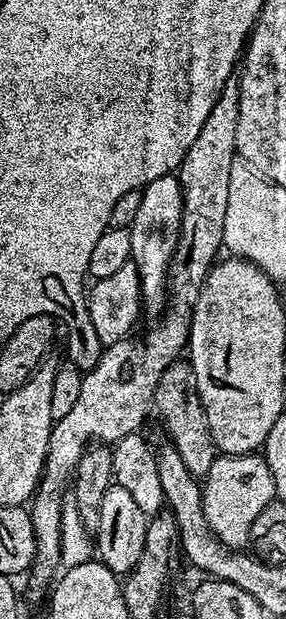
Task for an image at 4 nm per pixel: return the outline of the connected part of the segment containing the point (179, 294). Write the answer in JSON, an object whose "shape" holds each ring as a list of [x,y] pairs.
{"shape":[[[233,74],[228,77],[228,81],[224,81],[224,89],[220,89],[216,105],[212,105],[196,141],[192,141],[188,153],[184,153],[184,161],[176,172],[182,190],[182,220],[180,237],[176,241],[176,249],[168,265],[167,296],[160,314],[139,339],[127,337],[103,350],[99,363],[91,371],[83,374],[80,397],[74,408],[65,417],[54,421],[48,441],[46,463],[42,467],[42,478],[39,479],[38,488],[34,490],[34,497],[28,504],[36,537],[34,562],[31,563],[28,572],[30,587],[34,591],[45,592],[55,582],[63,566],[61,511],[68,484],[82,452],[95,441],[102,445],[113,445],[118,440],[135,434],[141,428],[138,426],[145,421],[146,414],[151,414],[154,390],[164,369],[179,362],[187,350],[196,297],[200,297],[204,281],[219,258],[218,251],[223,250],[224,216],[228,209],[228,173],[232,173],[232,165],[238,155],[236,125],[239,122],[240,85],[238,75]]]}

